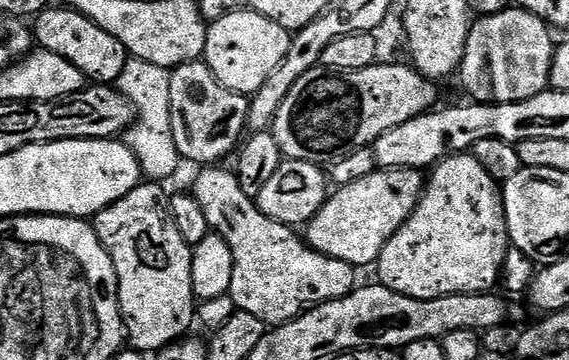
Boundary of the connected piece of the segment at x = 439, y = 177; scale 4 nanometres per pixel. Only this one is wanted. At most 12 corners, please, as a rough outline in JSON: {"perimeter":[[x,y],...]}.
{"perimeter":[[472,153],[432,167],[376,281],[419,300],[484,294],[511,245]]}

